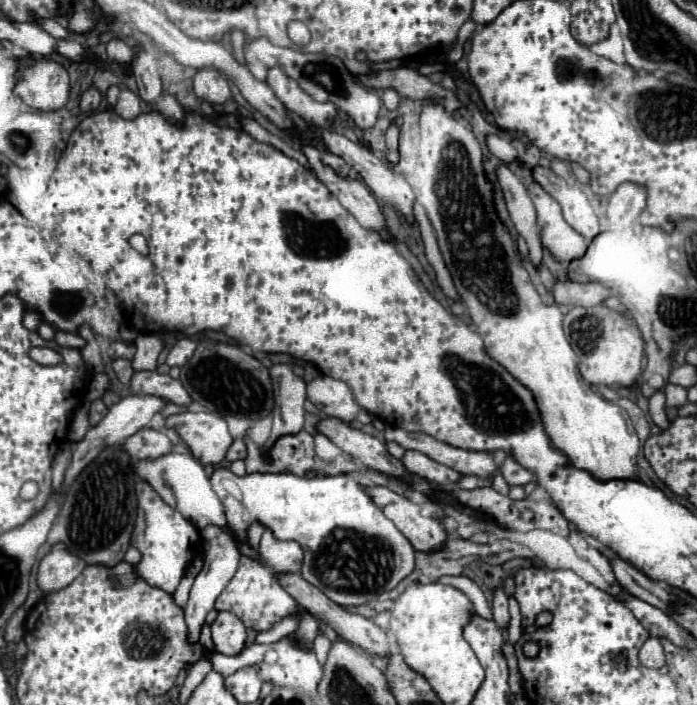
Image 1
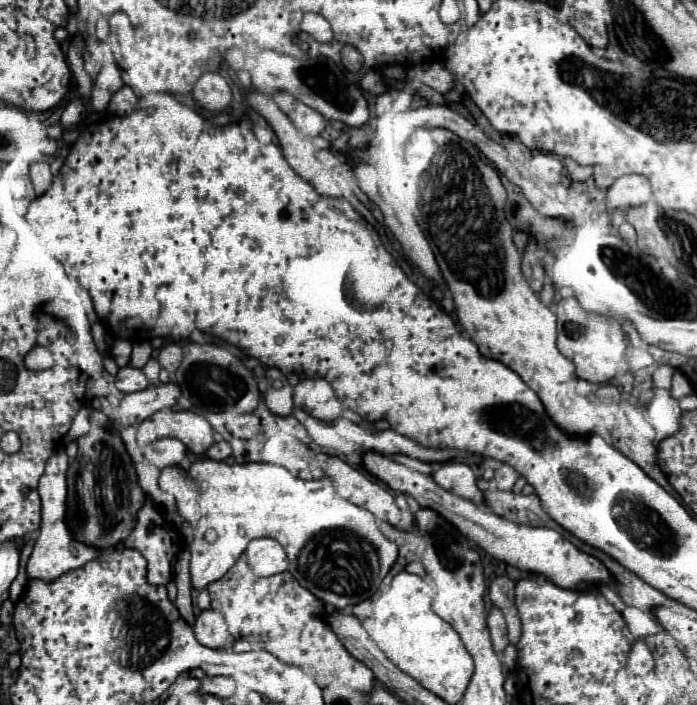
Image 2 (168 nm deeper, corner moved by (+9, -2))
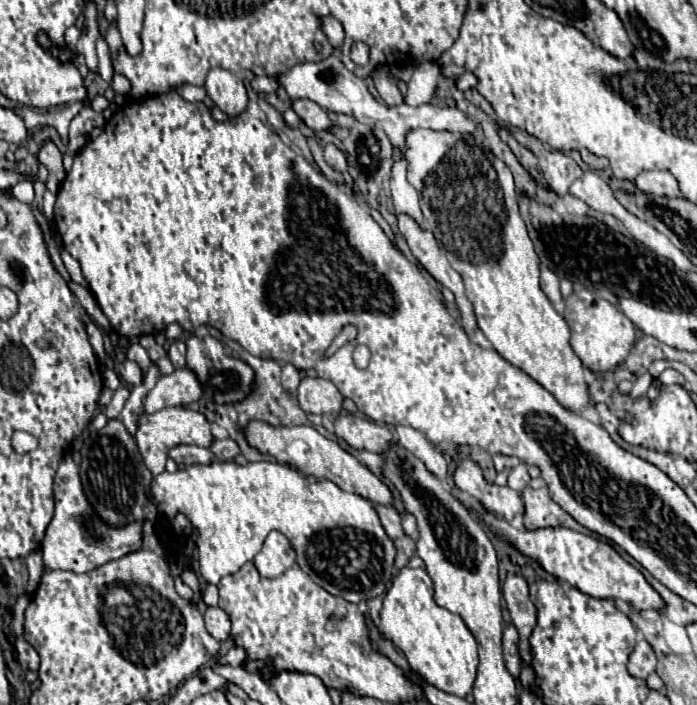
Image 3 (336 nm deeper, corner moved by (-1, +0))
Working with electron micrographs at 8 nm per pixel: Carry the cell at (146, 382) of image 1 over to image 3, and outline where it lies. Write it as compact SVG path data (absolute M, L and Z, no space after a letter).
M125 359L125 361L123 361L123 365L119 363L119 375L121 375L121 377L123 377L123 381L125 381L125 383L129 383L129 385L139 385L139 383L143 381L139 365L137 365L137 363L133 363L133 361L129 361L129 359Z

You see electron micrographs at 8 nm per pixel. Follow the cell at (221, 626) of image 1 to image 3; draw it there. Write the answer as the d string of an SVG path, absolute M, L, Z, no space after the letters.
M207 607L203 613L205 619L205 627L209 631L211 637L215 637L217 641L223 641L229 637L231 631L231 621L227 619L227 613L219 607Z

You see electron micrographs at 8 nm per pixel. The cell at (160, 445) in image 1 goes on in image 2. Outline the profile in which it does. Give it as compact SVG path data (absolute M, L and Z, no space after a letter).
M159 437L151 443L151 447L145 449L147 461L159 469L177 465L183 459L183 455L185 455L185 445L181 445L181 441L171 437Z

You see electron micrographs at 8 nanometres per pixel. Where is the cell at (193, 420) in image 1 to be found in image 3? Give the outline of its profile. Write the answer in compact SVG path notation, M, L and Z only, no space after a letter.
M165 407L153 415L141 413L139 415L139 423L137 423L137 433L135 433L135 441L139 447L139 453L147 465L147 469L153 475L159 475L159 471L165 471L165 461L167 461L167 453L169 449L181 445L199 445L199 447L209 447L213 441L213 435L209 431L209 423L205 419L205 415L191 411L187 407Z

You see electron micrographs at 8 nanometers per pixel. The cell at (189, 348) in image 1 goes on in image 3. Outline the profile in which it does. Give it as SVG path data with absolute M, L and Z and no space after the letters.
M180 340L173 341L167 351L167 357L171 359L175 369L183 367L185 365L185 343Z

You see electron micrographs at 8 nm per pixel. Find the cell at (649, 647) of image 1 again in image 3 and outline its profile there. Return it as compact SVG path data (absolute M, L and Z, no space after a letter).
M639 641L629 655L627 671L637 679L647 679L647 675L655 671L655 665L657 665L657 659L653 649L649 647L647 641Z

